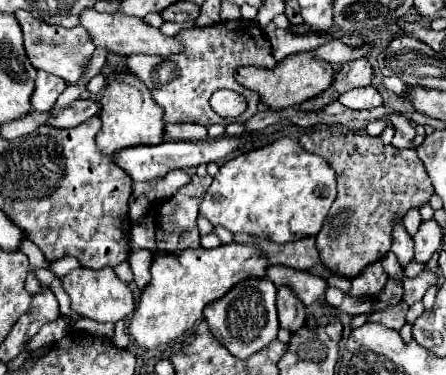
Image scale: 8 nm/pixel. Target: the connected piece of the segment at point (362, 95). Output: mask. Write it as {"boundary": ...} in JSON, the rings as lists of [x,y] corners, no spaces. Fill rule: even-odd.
{"boundary":[[[364,87],[364,89],[350,89],[348,93],[340,95],[338,99],[342,105],[348,109],[372,109],[382,105],[382,97],[374,87]]]}

